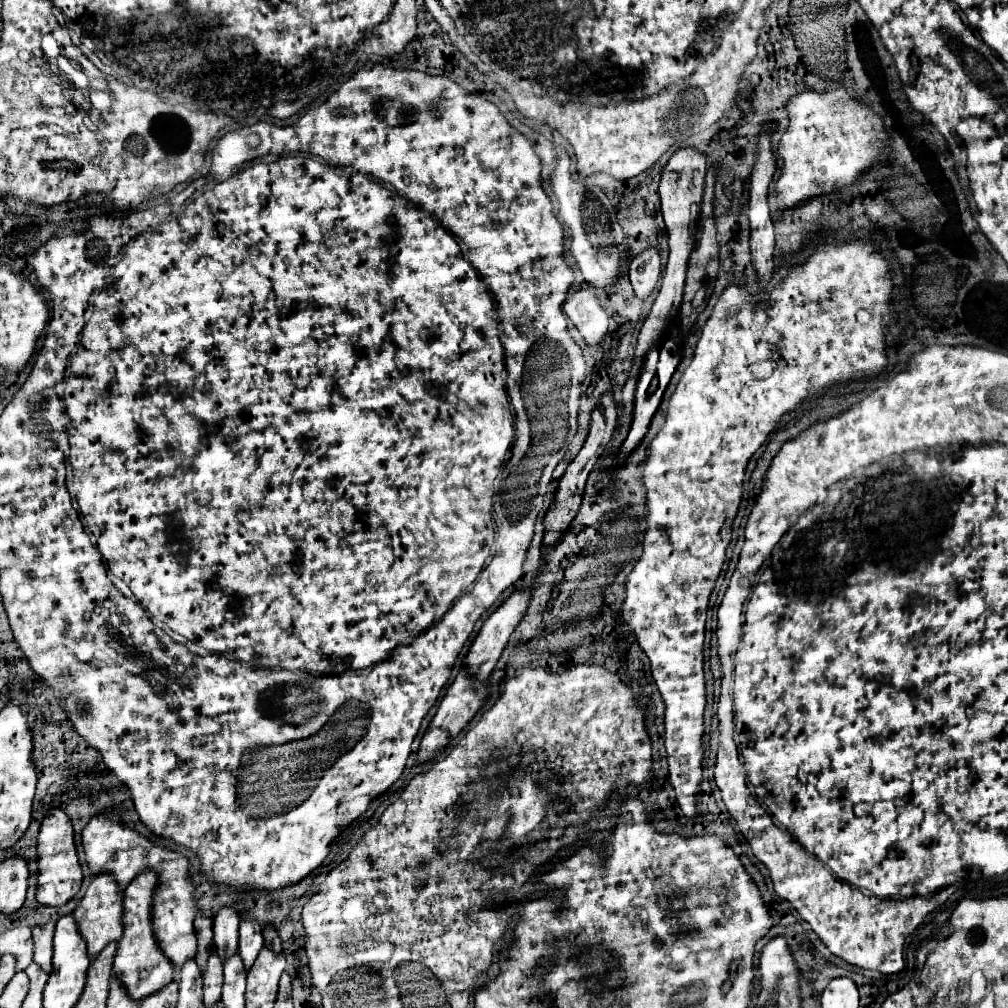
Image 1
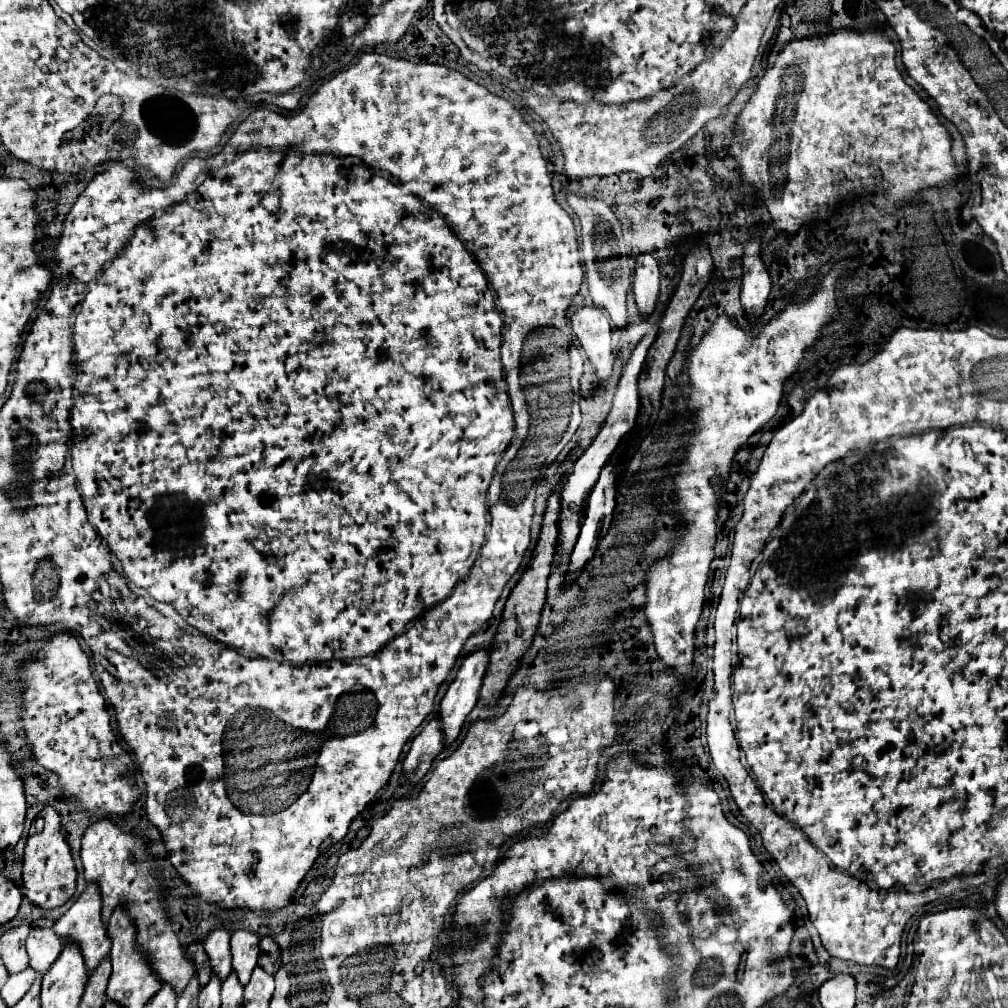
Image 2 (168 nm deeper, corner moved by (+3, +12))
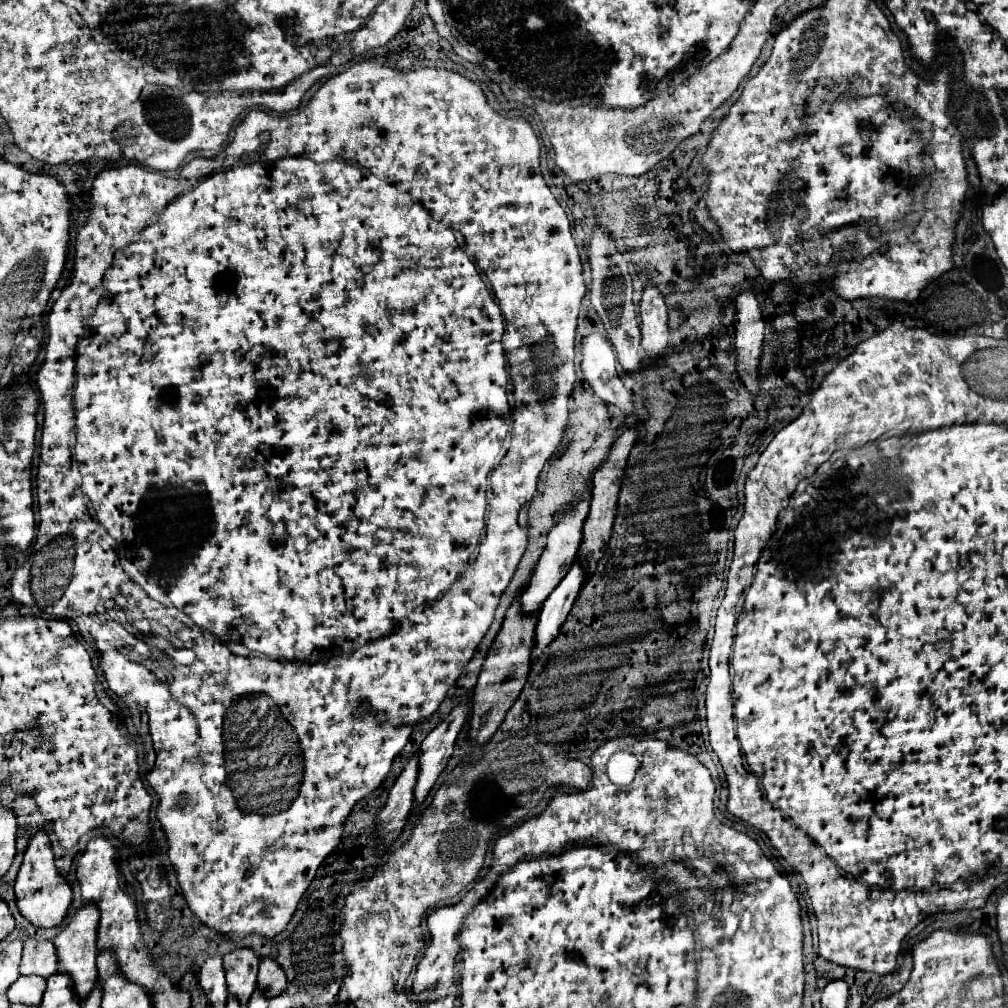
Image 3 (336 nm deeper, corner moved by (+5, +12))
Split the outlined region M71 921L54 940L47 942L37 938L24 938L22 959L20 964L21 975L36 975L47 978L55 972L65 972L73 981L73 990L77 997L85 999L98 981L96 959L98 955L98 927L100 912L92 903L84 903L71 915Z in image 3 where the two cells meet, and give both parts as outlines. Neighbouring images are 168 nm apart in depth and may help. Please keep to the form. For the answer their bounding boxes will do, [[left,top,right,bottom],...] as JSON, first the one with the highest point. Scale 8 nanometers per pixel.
[[52,903,100,999],[20,938,59,978]]

